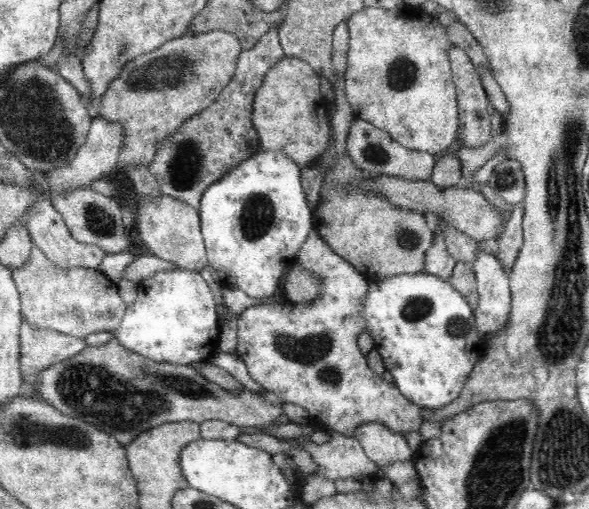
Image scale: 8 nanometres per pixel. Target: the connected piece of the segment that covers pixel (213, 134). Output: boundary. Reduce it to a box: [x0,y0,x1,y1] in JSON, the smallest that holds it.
[147,25,286,210]

